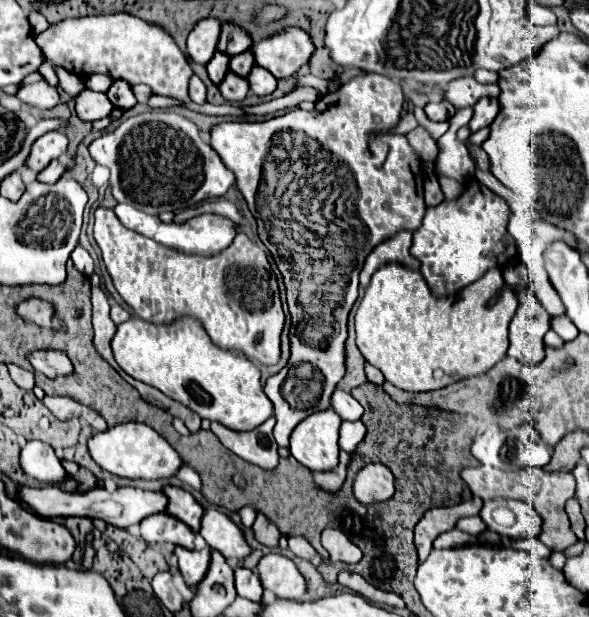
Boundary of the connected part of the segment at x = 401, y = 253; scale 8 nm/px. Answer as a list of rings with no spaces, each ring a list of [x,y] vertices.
[[[402,230],[396,236],[390,236],[382,244],[378,244],[364,262],[364,268],[360,272],[360,288],[364,290],[368,286],[370,276],[388,262],[402,262],[408,268],[418,268],[418,260],[410,256],[410,244],[412,244],[412,232],[408,230]]]

